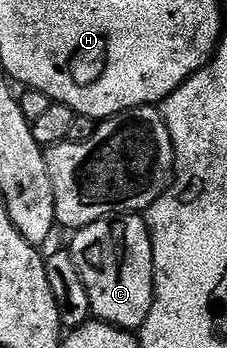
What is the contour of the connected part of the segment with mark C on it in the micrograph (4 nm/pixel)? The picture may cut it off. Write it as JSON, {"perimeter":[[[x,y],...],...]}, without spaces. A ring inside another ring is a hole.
{"perimeter":[[[138,212],[101,218],[83,226],[73,237],[74,243],[69,243],[68,249],[76,260],[76,268],[80,268],[84,288],[88,288],[91,315],[99,322],[107,322],[122,330],[141,331],[144,320],[148,320],[148,312],[152,312],[154,299],[154,240],[147,219]]]}

